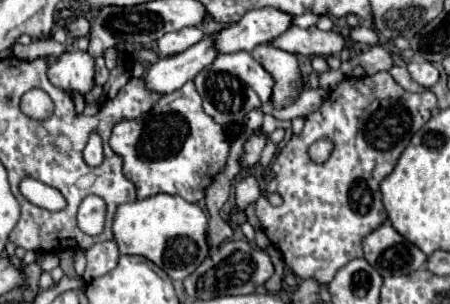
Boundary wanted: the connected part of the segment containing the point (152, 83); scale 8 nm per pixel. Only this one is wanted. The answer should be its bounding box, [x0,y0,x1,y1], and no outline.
[144,35,218,93]

